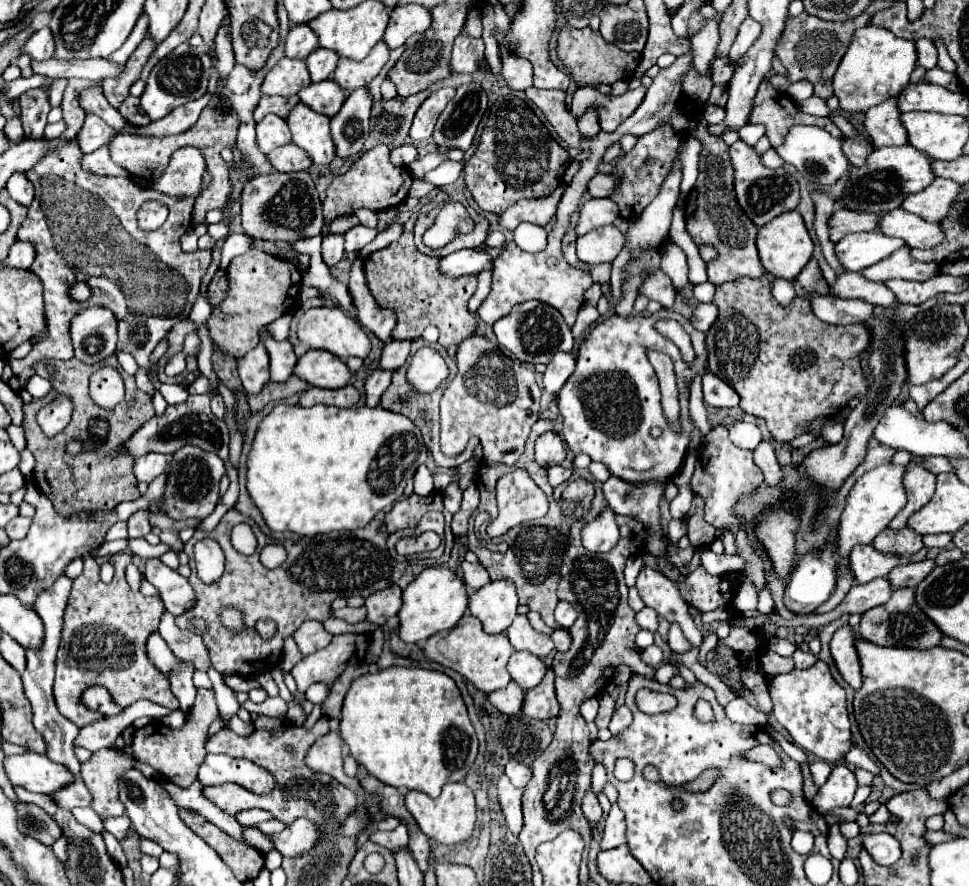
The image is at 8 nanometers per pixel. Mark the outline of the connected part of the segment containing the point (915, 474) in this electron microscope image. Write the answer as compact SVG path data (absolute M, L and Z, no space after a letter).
M908 466L904 476L904 486L908 492L908 504L896 514L894 522L890 522L890 528L904 528L908 524L908 518L918 512L922 506L926 506L934 494L936 488L936 476L926 472L920 466Z

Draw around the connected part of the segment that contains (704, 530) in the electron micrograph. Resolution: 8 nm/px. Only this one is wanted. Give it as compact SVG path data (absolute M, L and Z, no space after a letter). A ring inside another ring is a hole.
M700 496L694 498L686 524L688 524L688 538L692 546L708 546L716 538L716 530L704 522L704 502Z

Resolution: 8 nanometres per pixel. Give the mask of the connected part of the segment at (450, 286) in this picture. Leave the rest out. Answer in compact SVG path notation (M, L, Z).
M412 214L398 242L390 244L384 250L370 254L364 260L364 272L368 288L382 308L390 308L396 312L396 328L392 330L392 340L408 340L420 338L426 326L436 326L440 330L438 342L448 348L450 344L458 344L462 338L474 334L476 318L468 312L468 300L476 290L476 276L460 276L450 278L440 272L440 258L422 254L414 244L414 222L416 214Z

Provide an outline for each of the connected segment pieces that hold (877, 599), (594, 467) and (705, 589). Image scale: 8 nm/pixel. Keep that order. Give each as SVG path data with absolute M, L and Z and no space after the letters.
M878 578L878 580L872 580L872 582L868 582L868 584L854 584L854 586L850 588L848 596L842 600L842 604L836 606L832 612L822 614L822 616L817 616L816 613L812 613L808 617L784 620L779 614L772 613L770 616L747 618L739 624L750 626L750 628L754 628L754 630L762 630L762 624L764 624L766 620L772 620L780 627L817 627L820 626L820 624L824 624L824 622L832 622L834 618L838 618L838 616L842 616L842 614L854 614L854 612L864 614L866 610L888 602L890 596L892 596L892 592L894 592L894 588L892 588L892 584L888 582L888 578Z
M592 462L592 464L588 466L588 470L590 470L590 474L592 474L596 480L600 480L600 482L606 482L606 480L610 478L610 470L608 470L602 462Z
M698 566L686 576L686 586L680 586L680 592L688 604L700 610L716 610L731 602L733 593L730 588L728 579L713 577L702 566Z

